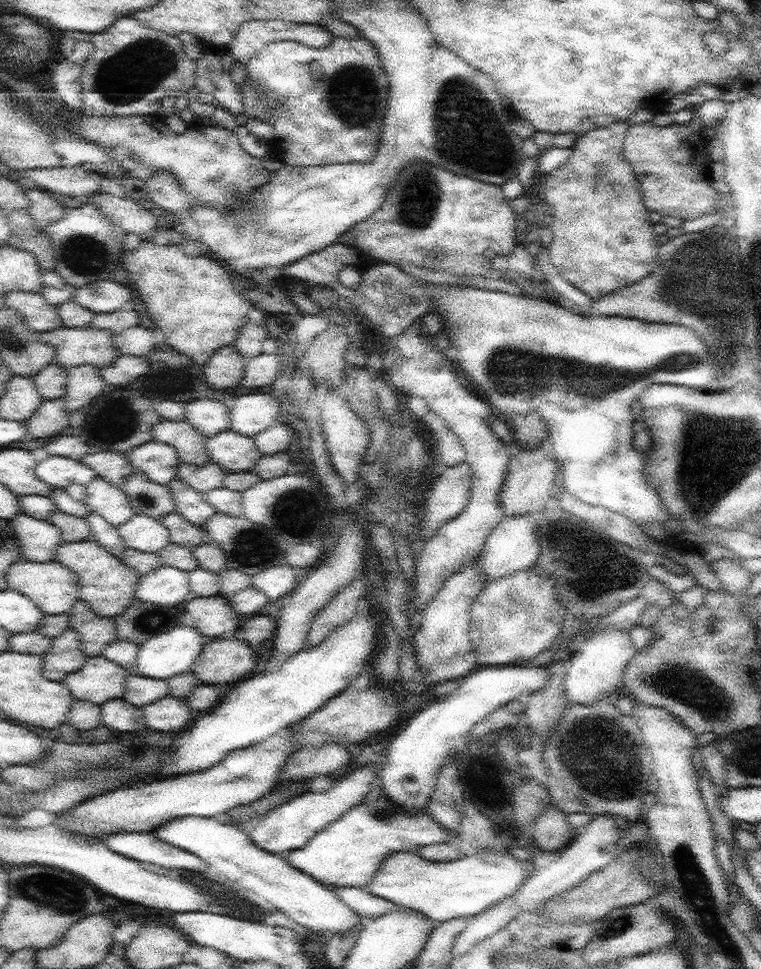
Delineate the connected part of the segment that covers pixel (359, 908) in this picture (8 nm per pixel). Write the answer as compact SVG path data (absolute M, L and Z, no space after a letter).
M329 886L335 896L347 904L359 918L377 918L381 914L387 914L391 910L397 910L397 906L387 900L387 898L381 898L377 894L371 894L369 888L359 888L359 886Z

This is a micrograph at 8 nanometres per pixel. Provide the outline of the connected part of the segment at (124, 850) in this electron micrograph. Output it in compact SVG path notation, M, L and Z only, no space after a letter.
M155 830L153 832L115 832L101 838L113 852L129 856L133 860L151 862L163 868L185 868L203 872L207 862L197 854L165 842Z

